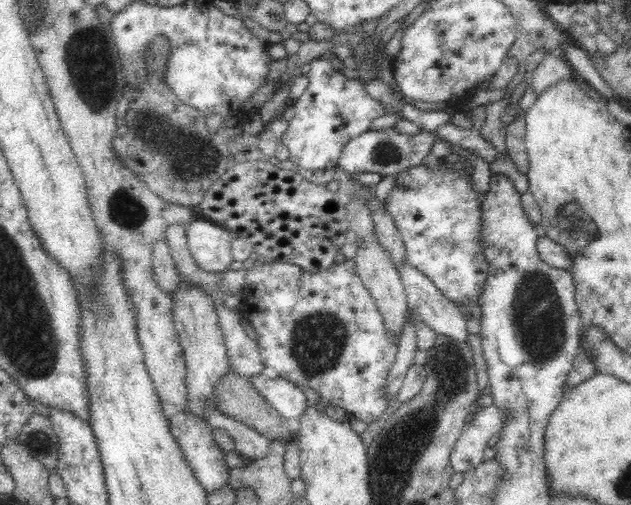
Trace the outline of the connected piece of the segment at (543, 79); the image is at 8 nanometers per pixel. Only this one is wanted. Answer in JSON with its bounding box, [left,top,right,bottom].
[531,47,574,95]

